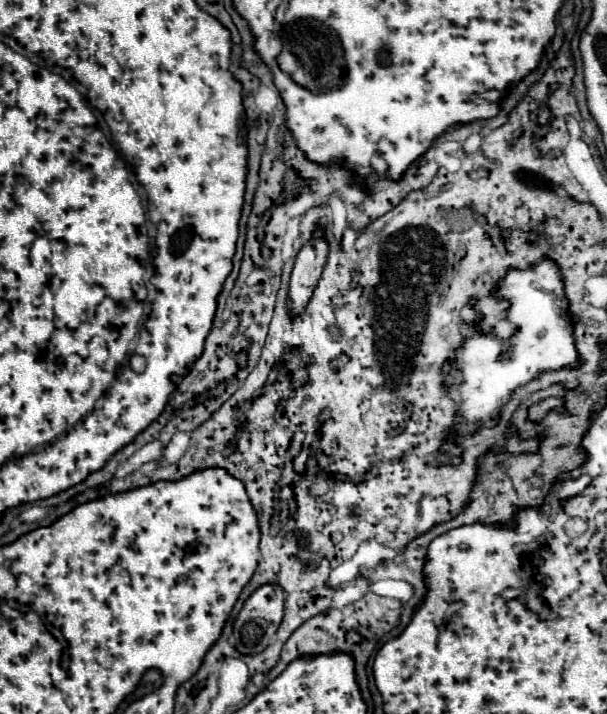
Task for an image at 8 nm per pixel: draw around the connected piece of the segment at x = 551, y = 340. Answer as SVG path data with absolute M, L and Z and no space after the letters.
M545 257L527 269L509 269L497 283L495 297L511 303L507 309L507 323L513 327L513 333L509 337L499 337L495 329L485 331L477 327L475 321L479 315L473 309L473 301L469 301L461 311L463 343L453 351L453 359L445 363L445 373L459 373L459 383L449 387L459 391L459 411L469 423L469 433L477 433L479 427L497 427L501 409L517 387L539 379L547 371L579 367L579 353L573 337L575 323L567 317L569 299L565 297L565 281L561 267L557 267L553 259Z

